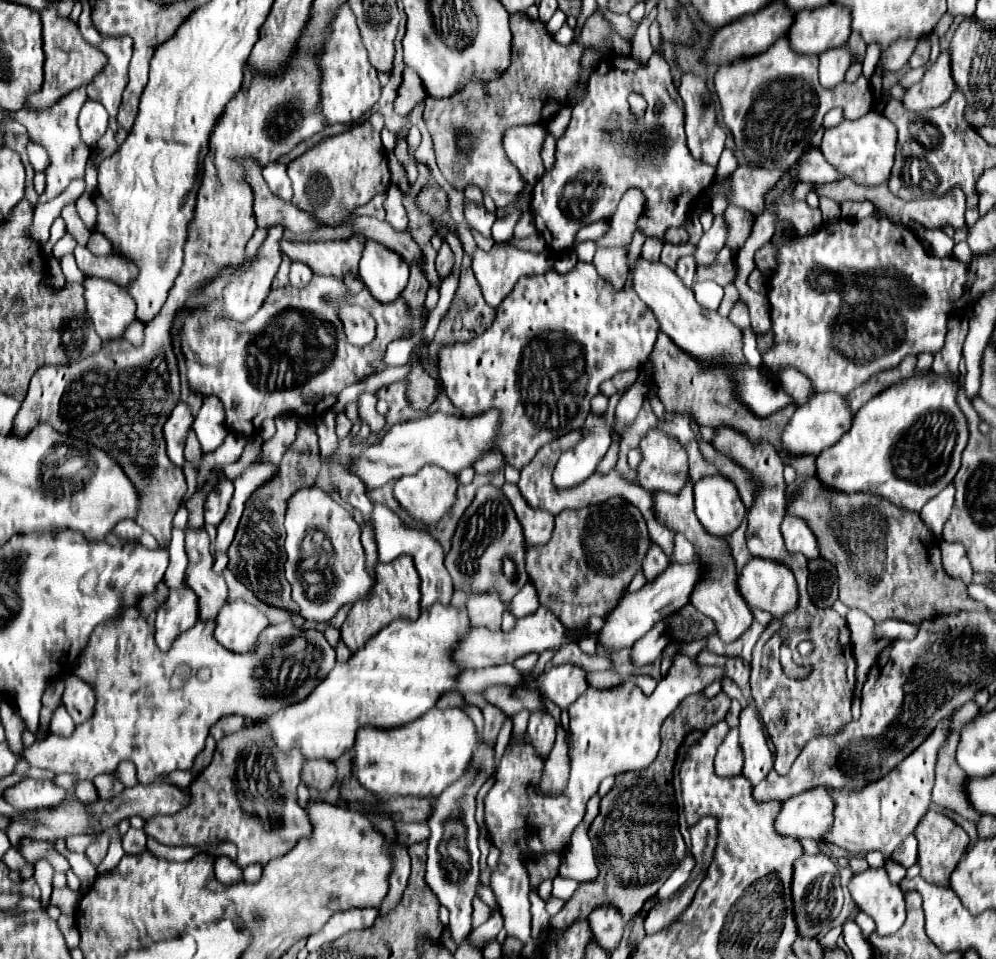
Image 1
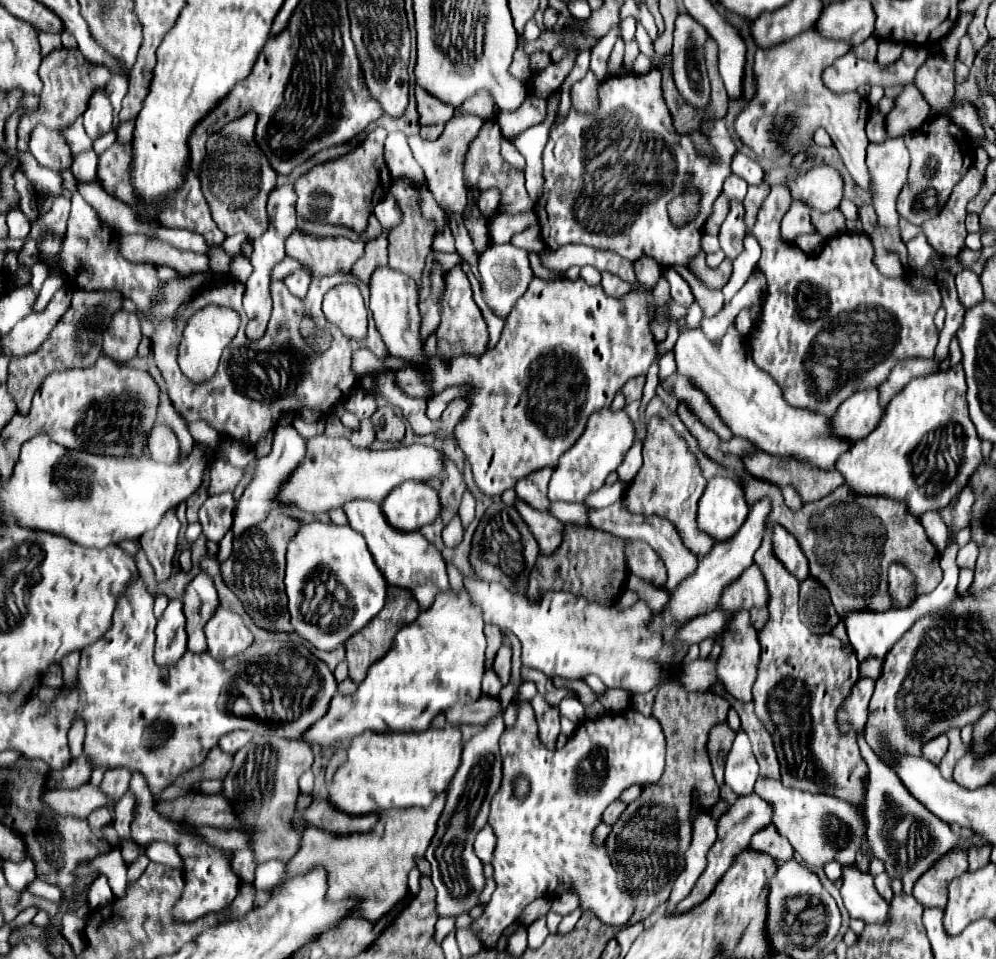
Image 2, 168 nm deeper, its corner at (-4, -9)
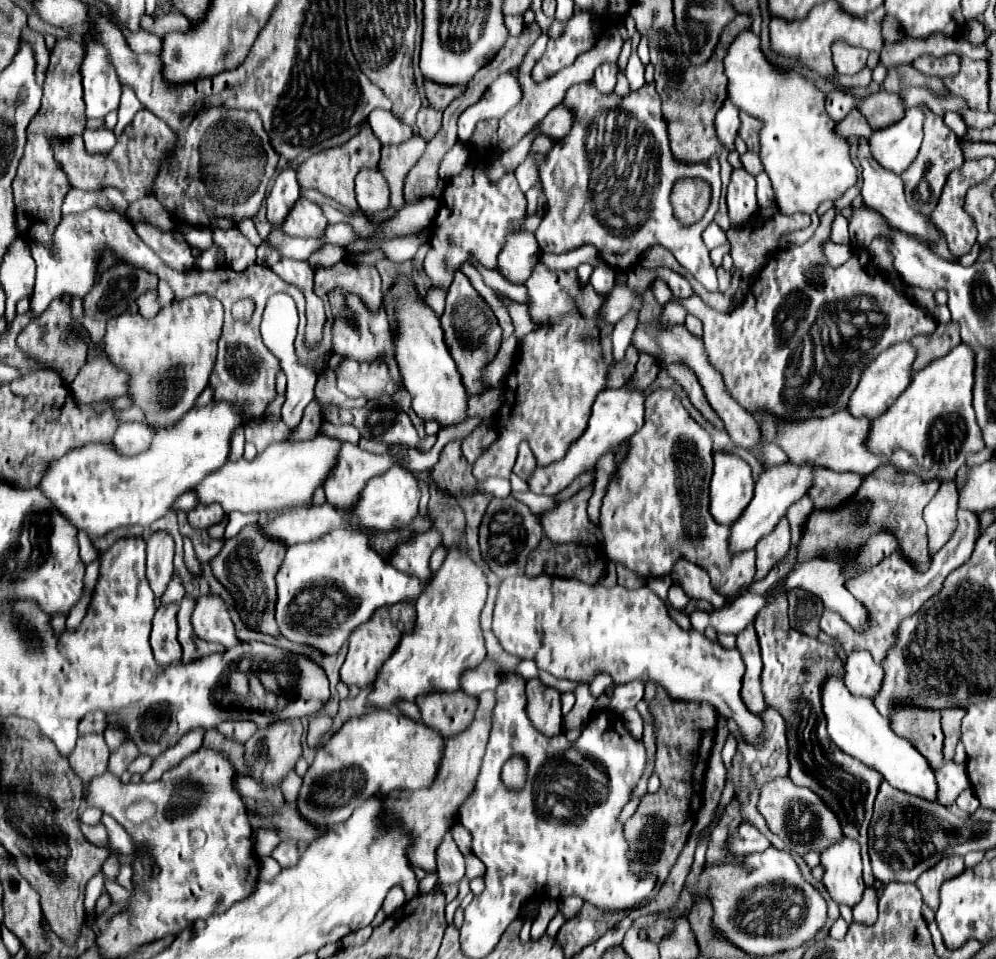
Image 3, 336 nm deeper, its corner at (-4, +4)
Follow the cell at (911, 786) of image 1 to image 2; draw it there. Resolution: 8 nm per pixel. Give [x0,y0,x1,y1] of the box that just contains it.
[755,779,867,867]

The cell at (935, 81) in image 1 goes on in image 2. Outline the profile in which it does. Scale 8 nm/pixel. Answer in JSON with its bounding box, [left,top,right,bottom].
[885,85,929,137]

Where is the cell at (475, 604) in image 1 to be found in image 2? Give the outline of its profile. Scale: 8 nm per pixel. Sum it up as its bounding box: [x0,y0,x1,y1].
[485,623,503,669]

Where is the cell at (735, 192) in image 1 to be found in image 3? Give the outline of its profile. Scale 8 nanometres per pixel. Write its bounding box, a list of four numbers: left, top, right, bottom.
[837,110,867,138]

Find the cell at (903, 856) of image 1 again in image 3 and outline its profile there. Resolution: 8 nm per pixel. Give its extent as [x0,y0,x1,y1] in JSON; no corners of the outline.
[853,886,879,924]

